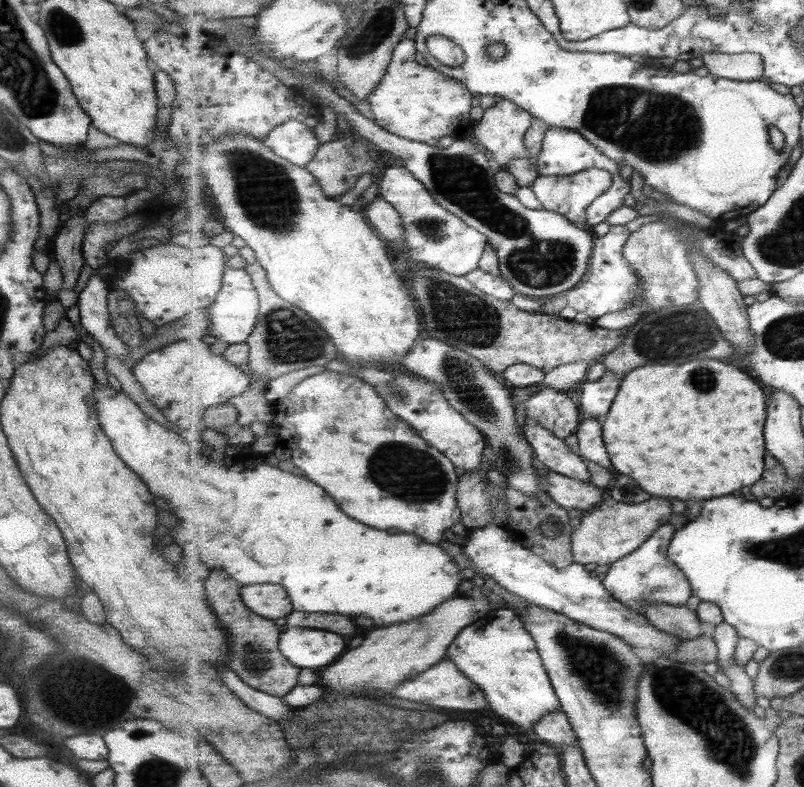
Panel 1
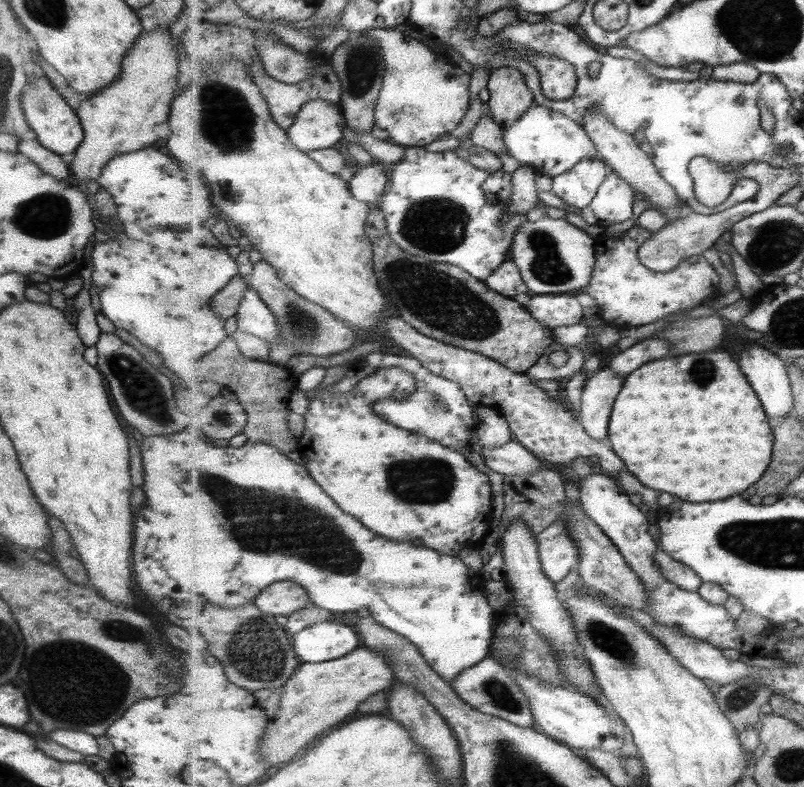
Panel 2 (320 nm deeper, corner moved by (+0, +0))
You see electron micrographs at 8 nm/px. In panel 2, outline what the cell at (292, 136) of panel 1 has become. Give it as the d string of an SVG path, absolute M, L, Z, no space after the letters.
M311 100L298 112L295 123L287 132L301 152L331 148L346 136L346 118L339 106L327 100Z

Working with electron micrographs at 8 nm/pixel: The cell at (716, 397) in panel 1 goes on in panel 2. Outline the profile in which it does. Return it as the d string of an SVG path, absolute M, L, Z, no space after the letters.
M729 352L687 354L641 366L627 376L627 384L623 384L623 392L615 402L615 412L611 418L613 450L629 464L629 470L641 478L643 484L675 494L683 500L709 502L745 492L763 478L771 464L775 444L763 404L745 376L740 364Z

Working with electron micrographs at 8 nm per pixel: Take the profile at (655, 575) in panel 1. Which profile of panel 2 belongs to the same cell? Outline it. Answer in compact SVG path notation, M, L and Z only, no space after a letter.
M658 541L658 552L656 552L656 561L659 570L663 573L663 578L673 582L675 586L691 592L697 592L702 588L702 578L694 569L686 564L675 560L675 557L669 556L662 548Z

